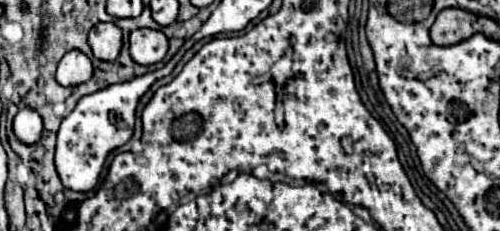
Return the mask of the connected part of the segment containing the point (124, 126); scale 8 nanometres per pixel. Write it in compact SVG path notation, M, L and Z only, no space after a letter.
M174 56L162 70L136 76L130 82L122 82L116 86L108 86L104 90L98 90L96 94L88 94L80 98L76 108L62 120L58 130L58 142L56 142L56 172L62 180L62 186L74 192L90 192L100 178L102 166L108 158L108 154L124 146L132 134L134 134L134 122L136 122L136 106L140 98L148 92L148 88L160 78L174 70L182 56Z

